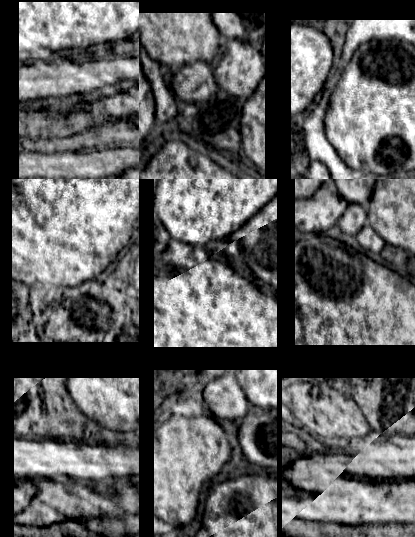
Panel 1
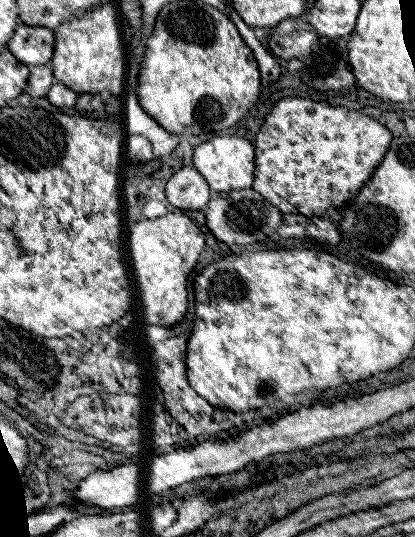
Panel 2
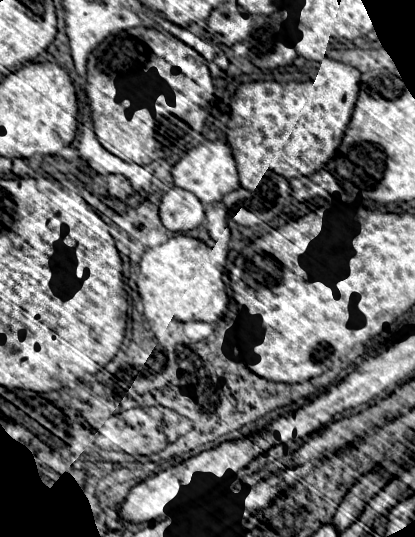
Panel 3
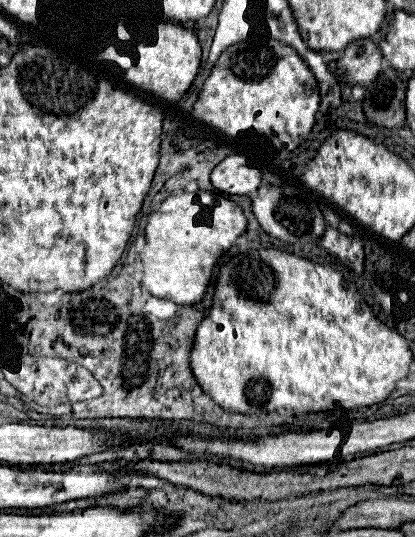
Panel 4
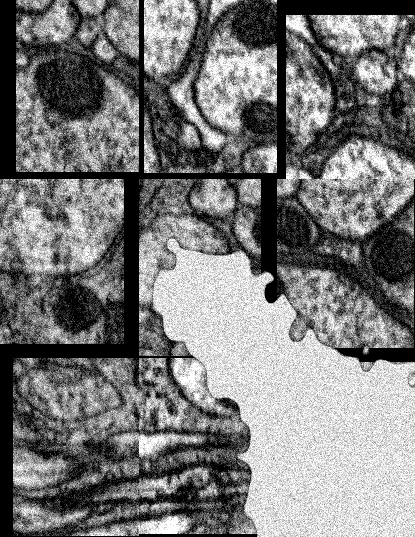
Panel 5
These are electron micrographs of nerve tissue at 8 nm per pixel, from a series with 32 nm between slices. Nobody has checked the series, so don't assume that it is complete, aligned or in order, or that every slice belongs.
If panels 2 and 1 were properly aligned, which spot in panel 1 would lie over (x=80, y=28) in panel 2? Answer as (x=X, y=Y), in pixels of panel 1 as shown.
(x=402, y=182)

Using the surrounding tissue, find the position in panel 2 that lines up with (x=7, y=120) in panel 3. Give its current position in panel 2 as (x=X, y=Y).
(x=86, y=52)

